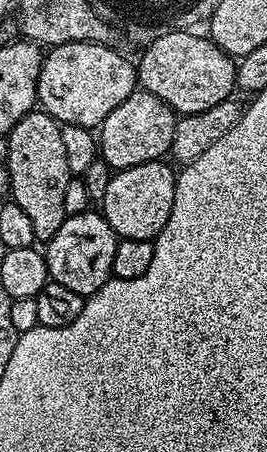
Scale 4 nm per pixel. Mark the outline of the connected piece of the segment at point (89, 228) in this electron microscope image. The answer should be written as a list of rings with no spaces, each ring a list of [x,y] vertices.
[[[88,209],[68,215],[52,239],[46,240],[47,274],[54,282],[73,289],[73,293],[89,296],[112,278],[113,253],[117,253],[119,239],[109,221],[98,210]]]

